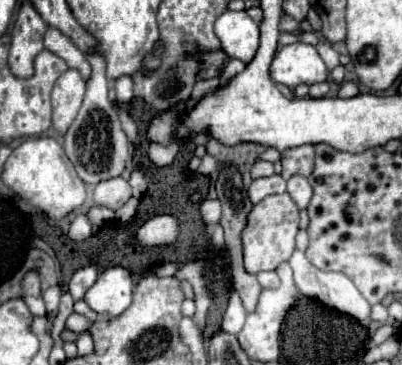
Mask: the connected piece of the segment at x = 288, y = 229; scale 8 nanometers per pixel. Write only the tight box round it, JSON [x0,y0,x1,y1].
[243,193,299,275]

